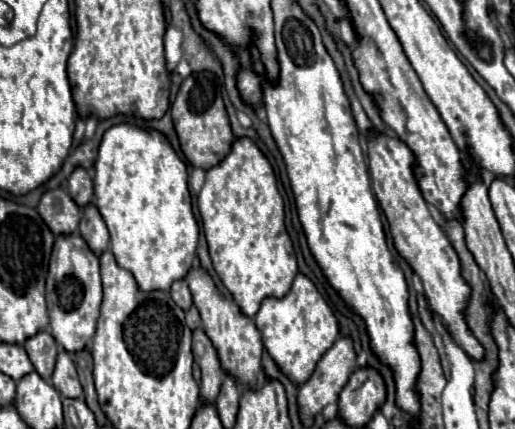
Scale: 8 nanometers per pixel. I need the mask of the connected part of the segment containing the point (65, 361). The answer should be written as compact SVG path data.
M60 349L60 353L58 353L56 367L54 367L50 381L64 397L80 397L82 395L82 387L80 387L78 375L76 375L76 365L72 361L72 355L64 353L64 349Z

